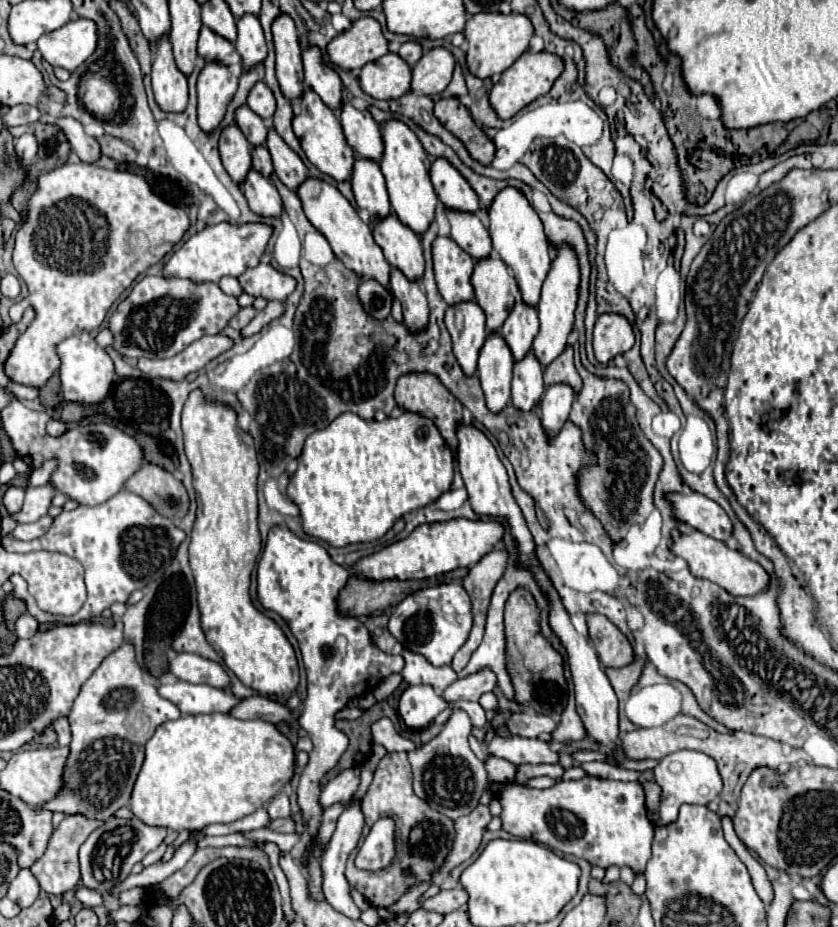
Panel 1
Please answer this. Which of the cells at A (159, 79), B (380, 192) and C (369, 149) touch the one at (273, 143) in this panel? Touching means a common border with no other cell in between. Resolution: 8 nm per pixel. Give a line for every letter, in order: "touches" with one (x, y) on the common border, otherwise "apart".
A: apart
B: apart
C: apart

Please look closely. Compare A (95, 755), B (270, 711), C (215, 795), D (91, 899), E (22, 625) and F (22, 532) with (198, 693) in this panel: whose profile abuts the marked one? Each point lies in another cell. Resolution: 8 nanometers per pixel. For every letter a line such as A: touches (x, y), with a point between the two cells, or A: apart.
A: touches (167, 699)
B: touches (234, 706)
C: touches (205, 713)
D: apart
E: apart
F: apart

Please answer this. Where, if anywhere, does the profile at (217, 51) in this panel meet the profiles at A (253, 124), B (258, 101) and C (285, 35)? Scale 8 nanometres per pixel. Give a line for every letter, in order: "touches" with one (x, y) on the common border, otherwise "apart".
A: apart
B: apart
C: apart

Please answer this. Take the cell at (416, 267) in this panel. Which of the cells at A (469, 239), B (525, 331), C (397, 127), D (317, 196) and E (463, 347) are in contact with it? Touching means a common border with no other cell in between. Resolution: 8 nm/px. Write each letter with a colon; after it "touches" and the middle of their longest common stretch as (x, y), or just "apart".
A: apart
B: apart
C: touches (405, 226)
D: touches (380, 247)
E: apart

